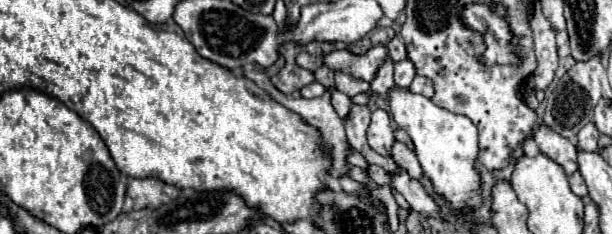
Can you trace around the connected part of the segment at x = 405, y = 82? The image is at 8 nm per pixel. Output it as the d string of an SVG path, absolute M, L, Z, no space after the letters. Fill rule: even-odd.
M408 58L394 64L394 82L396 82L396 86L408 88L414 76L416 76L416 70L414 70L414 66L412 66L412 62Z

